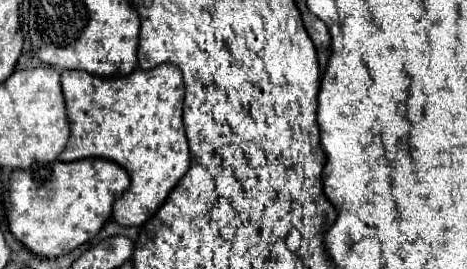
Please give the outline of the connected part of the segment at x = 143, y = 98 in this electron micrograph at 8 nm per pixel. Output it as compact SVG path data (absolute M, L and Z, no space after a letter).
M157 65L153 69L135 69L123 77L97 77L87 71L67 69L61 71L61 89L67 107L67 119L71 137L63 153L59 155L61 161L77 161L85 157L107 157L127 169L131 177L129 189L115 201L113 217L117 223L125 227L139 227L155 211L163 205L171 189L179 183L179 179L189 169L189 145L183 127L183 79L181 71L171 65Z

